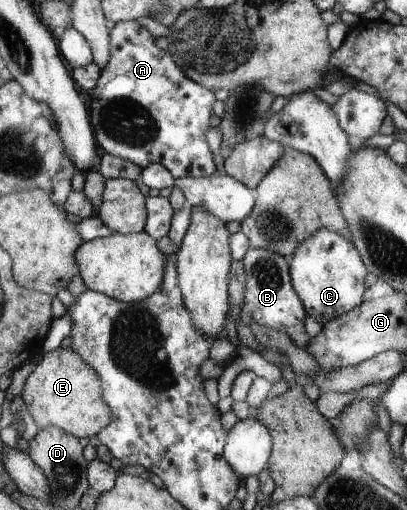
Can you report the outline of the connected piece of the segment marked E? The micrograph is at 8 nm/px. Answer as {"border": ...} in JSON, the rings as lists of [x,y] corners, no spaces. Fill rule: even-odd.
{"border":[[[60,347],[38,358],[36,368],[25,379],[21,396],[39,429],[52,425],[84,439],[97,435],[112,421],[110,409],[105,403],[101,377],[71,347]]]}

